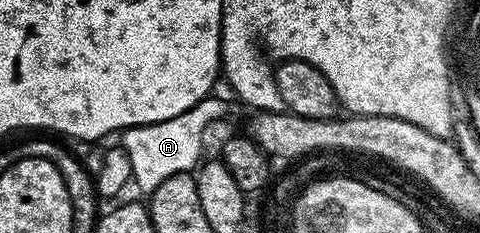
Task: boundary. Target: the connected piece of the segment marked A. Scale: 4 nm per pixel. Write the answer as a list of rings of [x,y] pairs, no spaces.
[[[214,98],[201,99],[195,107],[180,113],[180,117],[168,117],[168,121],[128,127],[121,132],[120,145],[132,161],[132,183],[135,188],[138,186],[143,193],[149,193],[164,185],[168,177],[193,172],[199,166],[203,158],[202,142],[206,139],[206,126],[222,115],[222,103]]]

